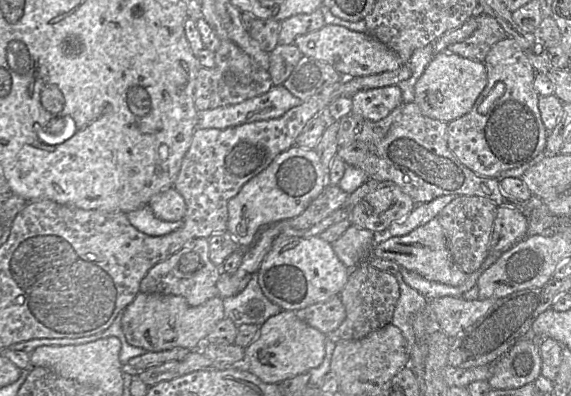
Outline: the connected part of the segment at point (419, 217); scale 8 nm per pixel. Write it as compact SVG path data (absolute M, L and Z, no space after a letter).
M443 195L428 203L416 204L404 219L393 222L387 230L391 236L406 235L436 218L441 210L458 196L461 195Z

